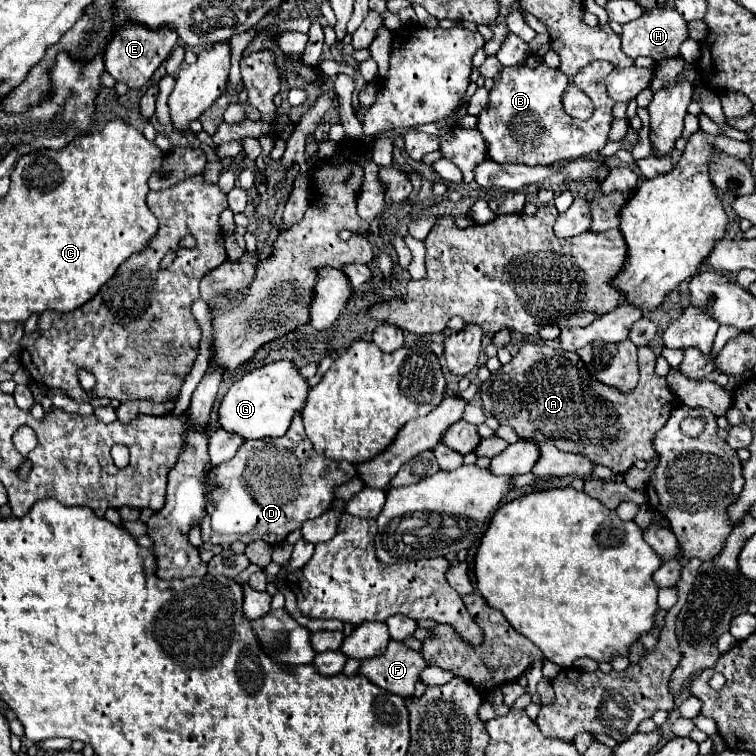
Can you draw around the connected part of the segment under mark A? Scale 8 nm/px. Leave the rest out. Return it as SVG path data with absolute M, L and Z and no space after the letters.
M526 344L518 350L512 362L504 364L496 370L490 380L482 382L480 396L484 402L484 412L494 416L500 424L512 426L520 438L530 438L536 442L550 442L564 452L576 452L590 458L594 464L604 464L618 474L624 474L636 460L652 460L656 450L652 448L654 434L664 428L670 412L680 406L680 400L670 390L666 376L658 376L654 372L656 354L652 346L638 348L640 362L640 382L632 392L616 392L616 388L608 388L608 384L600 384L592 380L588 368L584 368L580 356L576 352L560 352L550 346Z

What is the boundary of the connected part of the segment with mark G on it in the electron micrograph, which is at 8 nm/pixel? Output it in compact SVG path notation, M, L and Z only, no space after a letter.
M280 360L280 362L264 364L230 386L218 410L220 426L228 432L236 432L244 436L246 440L284 436L292 422L292 416L296 412L302 412L304 402L308 398L308 390L310 390L308 378L300 374L294 362Z

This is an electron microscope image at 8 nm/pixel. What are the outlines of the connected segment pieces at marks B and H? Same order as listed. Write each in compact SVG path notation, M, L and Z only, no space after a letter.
M596 60L582 68L574 76L574 84L592 100L594 112L590 120L578 120L564 112L562 96L568 88L568 78L558 68L540 64L530 70L524 64L504 68L494 78L488 106L478 114L478 130L486 138L488 156L494 162L514 164L556 164L574 160L586 154L598 154L608 144L608 132L612 124L614 100L608 96L604 78L612 72L612 64Z
M654 8L652 12L646 12L638 20L632 20L624 24L622 32L622 50L630 58L646 56L654 62L660 62L668 58L674 58L680 54L680 44L688 40L688 22L674 10L674 8Z

